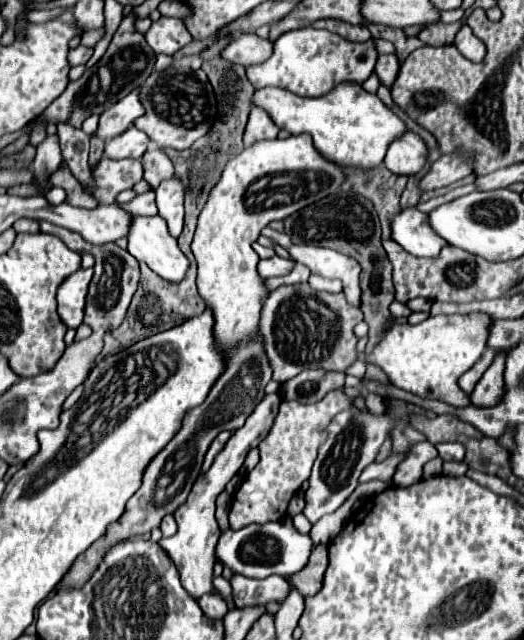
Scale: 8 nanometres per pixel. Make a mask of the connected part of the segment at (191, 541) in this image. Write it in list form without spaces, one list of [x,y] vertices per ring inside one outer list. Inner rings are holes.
[[[273,393],[273,395],[265,395],[263,401],[257,405],[257,409],[249,415],[249,419],[245,421],[245,425],[241,429],[237,429],[227,445],[223,447],[223,451],[215,457],[211,469],[199,477],[187,497],[187,501],[177,507],[175,511],[175,521],[177,521],[177,533],[169,539],[161,539],[159,545],[169,553],[169,557],[173,559],[173,563],[177,565],[177,571],[181,575],[181,585],[183,589],[199,599],[207,593],[213,593],[213,565],[215,565],[215,545],[217,539],[221,535],[221,529],[215,521],[215,499],[217,495],[225,489],[225,485],[231,481],[231,477],[239,471],[239,467],[243,465],[247,453],[257,447],[271,431],[275,417],[279,413],[279,405],[281,405],[281,395]]]

